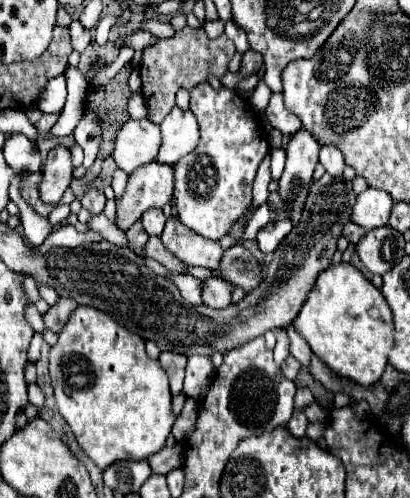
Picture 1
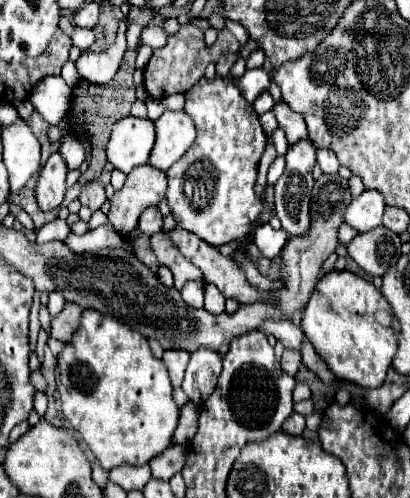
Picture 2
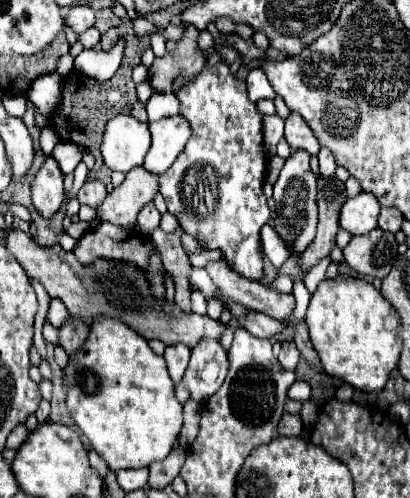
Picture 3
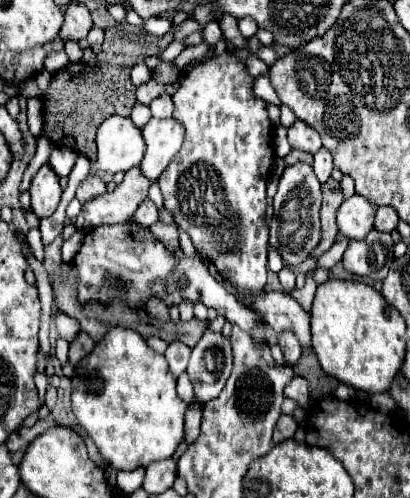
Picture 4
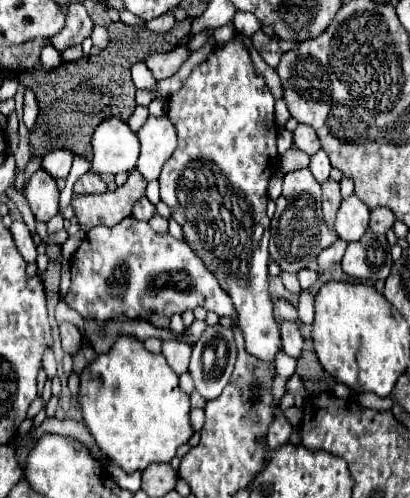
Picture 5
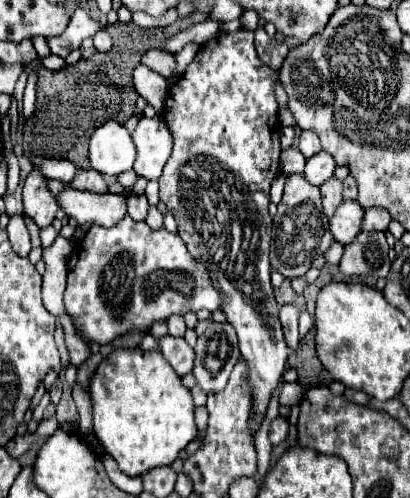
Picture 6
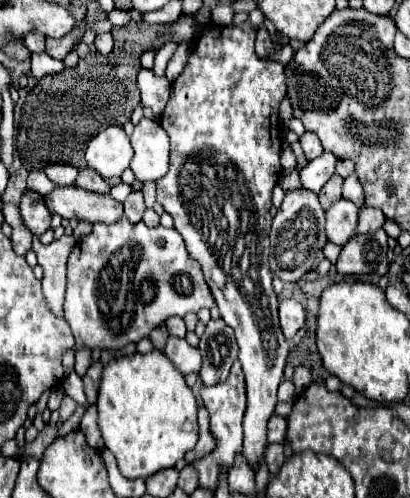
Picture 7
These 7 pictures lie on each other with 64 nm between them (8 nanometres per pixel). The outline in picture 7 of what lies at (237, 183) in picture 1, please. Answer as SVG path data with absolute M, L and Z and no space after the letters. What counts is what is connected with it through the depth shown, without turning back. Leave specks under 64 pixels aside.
M246 20L242 24L234 24L232 22L228 26L218 26L218 24L212 24L212 22L208 22L208 24L210 24L210 28L200 32L200 36L192 42L192 54L190 54L182 74L170 84L170 98L168 98L166 110L160 116L160 124L168 132L168 138L170 138L170 170L168 170L166 176L156 180L156 202L162 204L162 208L174 218L174 228L182 234L190 256L194 260L198 260L200 266L202 266L206 284L212 290L212 296L216 300L216 306L220 308L222 320L236 334L236 342L238 342L238 348L240 348L238 360L242 362L242 368L244 368L244 374L246 374L246 390L248 390L248 408L246 408L246 414L244 414L244 454L246 454L248 464L252 468L256 468L264 460L264 454L266 454L266 446L268 446L268 442L266 442L266 424L268 424L268 418L272 416L274 406L278 402L276 400L276 390L278 390L280 382L284 380L282 372L284 372L286 358L288 358L288 352L290 352L288 342L286 342L284 334L280 332L278 298L276 298L276 294L272 290L272 272L268 268L268 254L270 254L268 232L270 232L270 226L272 226L272 216L270 216L272 190L274 190L274 186L276 186L276 182L280 178L280 172L282 172L282 166L280 166L280 148L282 148L282 132L280 132L280 128L282 126L280 126L278 108L280 108L280 102L286 96L286 74L284 74L284 66L280 62L276 62L272 58L260 58L256 54L254 40L256 40L258 26L254 26L250 20Z

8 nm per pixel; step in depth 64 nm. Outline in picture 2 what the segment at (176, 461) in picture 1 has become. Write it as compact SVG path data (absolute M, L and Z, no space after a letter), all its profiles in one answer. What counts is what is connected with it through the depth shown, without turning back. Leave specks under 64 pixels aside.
M174 444L168 450L164 450L162 456L158 456L150 462L152 478L168 482L174 474L178 474L182 470L184 462L186 462L186 448L180 444Z

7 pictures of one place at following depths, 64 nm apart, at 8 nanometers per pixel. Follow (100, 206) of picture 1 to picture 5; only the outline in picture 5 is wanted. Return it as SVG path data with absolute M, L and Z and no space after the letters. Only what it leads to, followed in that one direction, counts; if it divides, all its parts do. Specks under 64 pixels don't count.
M86 172L74 184L74 194L102 194L106 192L106 182L96 172Z

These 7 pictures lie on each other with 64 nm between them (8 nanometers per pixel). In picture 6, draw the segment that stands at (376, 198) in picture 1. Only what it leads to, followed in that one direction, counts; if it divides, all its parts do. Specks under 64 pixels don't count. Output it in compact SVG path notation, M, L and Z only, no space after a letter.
M342 200L330 220L332 238L340 244L350 244L360 234L360 224L364 218L364 208L354 200Z

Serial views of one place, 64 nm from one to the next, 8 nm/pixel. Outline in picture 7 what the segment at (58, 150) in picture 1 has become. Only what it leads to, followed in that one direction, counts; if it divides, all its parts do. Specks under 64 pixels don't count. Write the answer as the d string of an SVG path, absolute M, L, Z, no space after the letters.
M24 192L20 200L20 218L34 236L40 236L50 228L52 216L36 192Z

